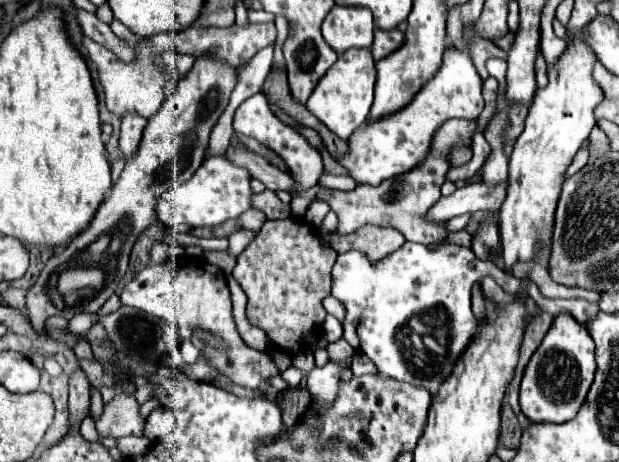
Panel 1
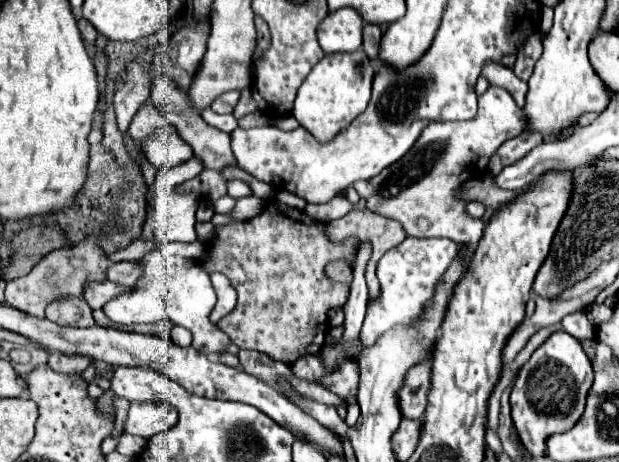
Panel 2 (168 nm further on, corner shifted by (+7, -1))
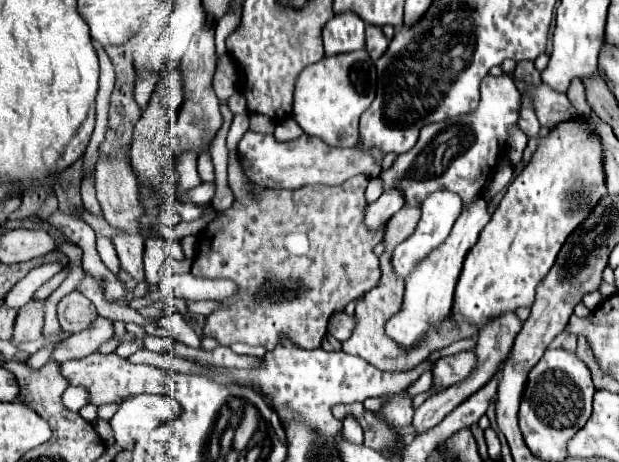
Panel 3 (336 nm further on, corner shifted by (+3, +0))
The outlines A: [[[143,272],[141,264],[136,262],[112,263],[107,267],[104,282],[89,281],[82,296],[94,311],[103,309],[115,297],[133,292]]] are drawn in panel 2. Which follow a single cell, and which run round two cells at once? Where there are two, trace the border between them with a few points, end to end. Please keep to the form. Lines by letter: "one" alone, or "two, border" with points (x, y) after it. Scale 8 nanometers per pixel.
A: two, border (106, 279), (120, 283), (133, 287)

